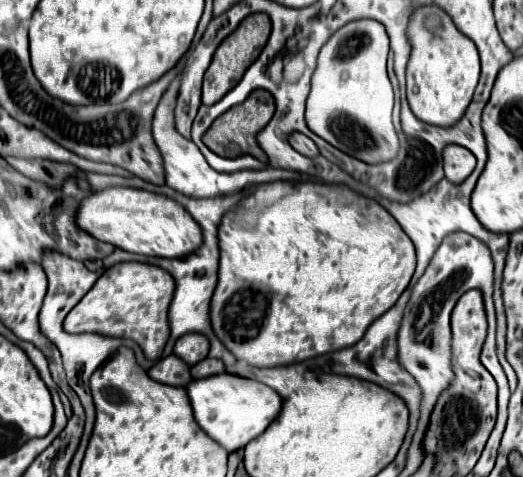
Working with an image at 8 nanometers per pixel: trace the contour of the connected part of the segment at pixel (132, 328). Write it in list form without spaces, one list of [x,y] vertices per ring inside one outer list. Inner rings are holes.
[[[120,262],[108,268],[90,292],[70,310],[64,330],[70,334],[96,332],[102,336],[130,338],[140,344],[146,358],[158,360],[170,336],[168,306],[174,296],[174,278],[162,268],[146,262]]]

